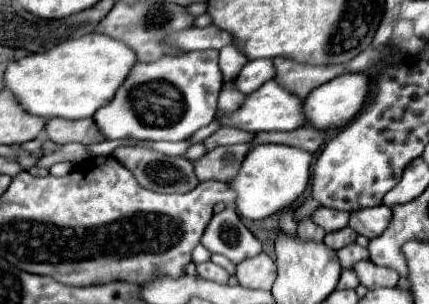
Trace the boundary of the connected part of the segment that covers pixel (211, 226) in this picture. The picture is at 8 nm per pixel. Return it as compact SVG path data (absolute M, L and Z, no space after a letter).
M230 206L212 216L202 234L202 246L212 254L230 258L234 264L242 262L242 258L250 258L262 252L260 242L240 222L236 210Z

